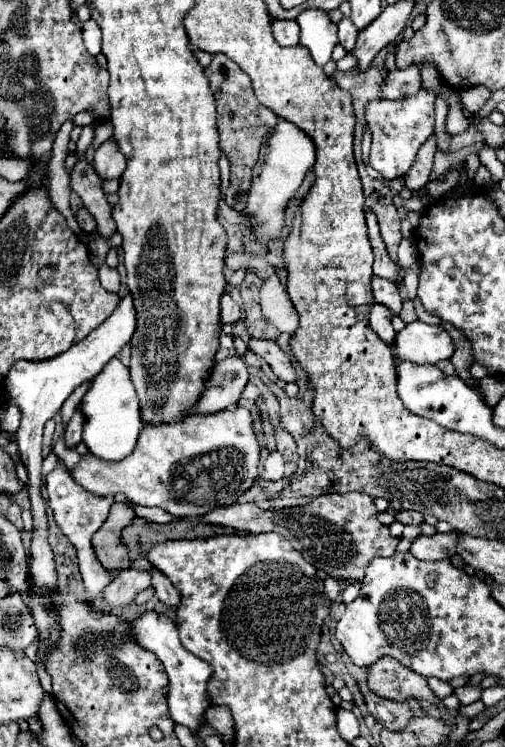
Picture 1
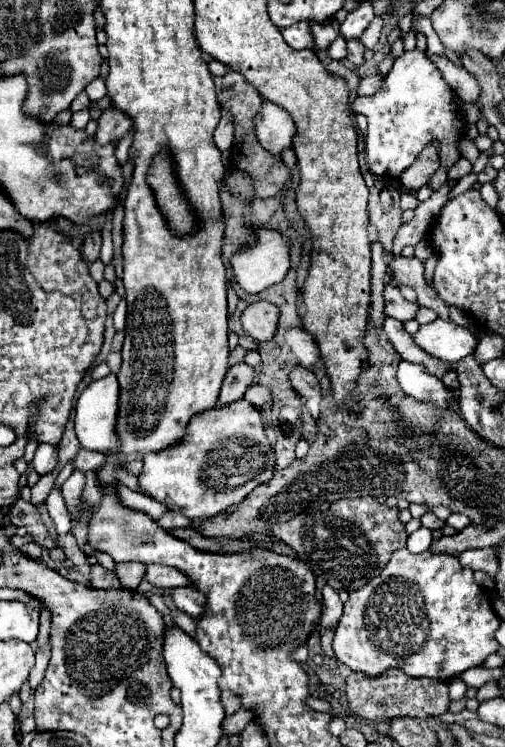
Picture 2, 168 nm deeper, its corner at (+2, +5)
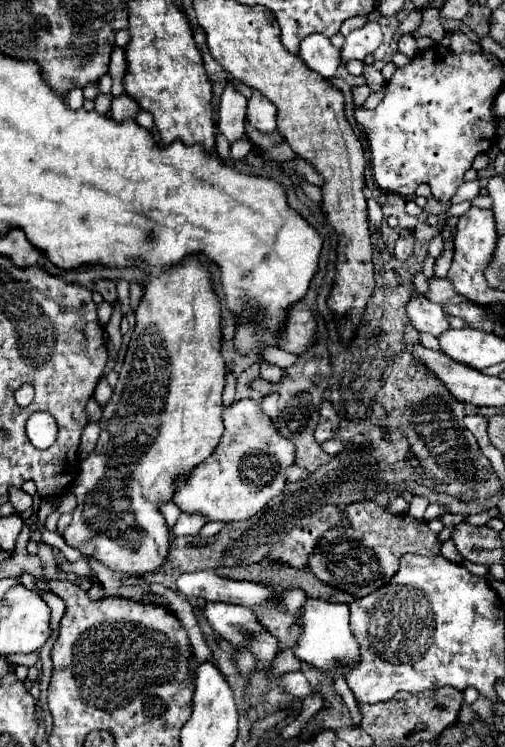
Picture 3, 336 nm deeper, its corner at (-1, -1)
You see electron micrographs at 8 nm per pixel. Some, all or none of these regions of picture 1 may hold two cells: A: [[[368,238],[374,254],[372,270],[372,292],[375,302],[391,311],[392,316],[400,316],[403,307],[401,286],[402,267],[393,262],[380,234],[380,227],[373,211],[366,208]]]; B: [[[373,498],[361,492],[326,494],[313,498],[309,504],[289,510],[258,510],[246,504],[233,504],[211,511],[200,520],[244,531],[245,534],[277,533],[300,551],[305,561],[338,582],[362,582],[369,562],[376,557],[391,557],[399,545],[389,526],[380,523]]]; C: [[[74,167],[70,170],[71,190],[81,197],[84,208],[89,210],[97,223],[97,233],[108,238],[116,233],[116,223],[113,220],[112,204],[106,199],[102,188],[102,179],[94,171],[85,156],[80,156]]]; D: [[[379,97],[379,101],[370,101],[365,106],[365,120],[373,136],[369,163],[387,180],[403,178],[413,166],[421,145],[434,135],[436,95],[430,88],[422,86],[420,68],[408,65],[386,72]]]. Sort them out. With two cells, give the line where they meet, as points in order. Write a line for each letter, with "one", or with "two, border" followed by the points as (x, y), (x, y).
A: two, border (374, 276), (386, 278), (400, 287)
B: one
C: one
D: two, border (421, 85), (415, 94), (398, 99), (380, 99)

